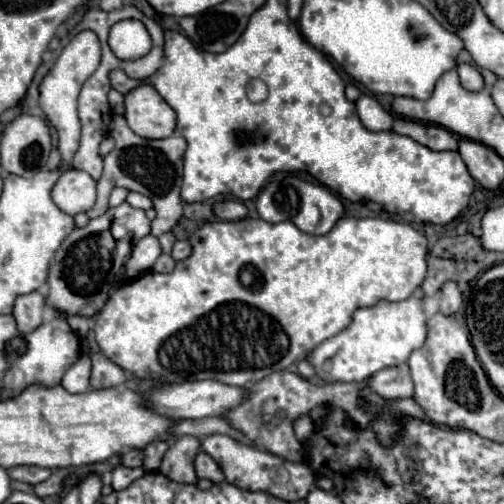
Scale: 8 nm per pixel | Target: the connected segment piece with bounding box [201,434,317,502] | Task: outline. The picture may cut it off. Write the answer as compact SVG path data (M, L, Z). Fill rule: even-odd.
M211 434L201 442L201 448L221 466L225 472L225 478L229 484L243 488L243 490L269 492L271 496L279 500L301 500L309 494L309 490L315 486L315 474L305 462L289 462L281 456L273 456L267 450L241 444L229 436L223 434Z

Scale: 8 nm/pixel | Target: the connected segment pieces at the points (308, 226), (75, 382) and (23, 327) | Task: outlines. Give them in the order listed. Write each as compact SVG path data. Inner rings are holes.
M287 174L281 180L269 182L257 196L255 206L257 206L259 216L265 222L291 220L299 230L303 230L307 234L317 234L317 236L327 234L333 228L333 224L339 220L339 216L343 214L343 204L339 202L339 198L335 194L331 194L321 184L309 184L305 180L299 180L293 174Z
M81 356L79 362L75 362L63 376L61 386L67 388L67 392L87 392L89 390L89 372L91 372L91 360L89 356Z
M39 292L23 294L19 300L15 300L13 316L17 320L19 332L27 334L33 332L41 322L43 322L43 312L45 312L45 296Z

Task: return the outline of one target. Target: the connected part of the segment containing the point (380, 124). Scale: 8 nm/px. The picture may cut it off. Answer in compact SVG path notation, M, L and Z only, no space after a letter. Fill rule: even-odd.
M367 94L359 96L355 106L357 106L357 114L359 114L359 118L367 130L379 132L379 130L392 129L394 121L392 114L383 110L383 106L377 100L373 100L371 96L367 96Z

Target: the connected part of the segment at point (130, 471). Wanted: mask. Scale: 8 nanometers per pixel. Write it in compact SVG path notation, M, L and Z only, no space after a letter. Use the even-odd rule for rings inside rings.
M119 464L119 466L115 466L115 472L113 472L113 488L123 490L143 474L145 474L143 468L125 468Z

